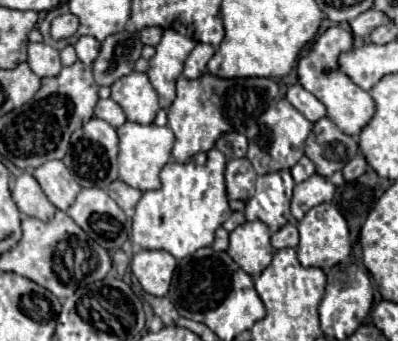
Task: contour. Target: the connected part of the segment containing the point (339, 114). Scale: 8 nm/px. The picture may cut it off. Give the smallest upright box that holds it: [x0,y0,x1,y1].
[298,28,374,136]

